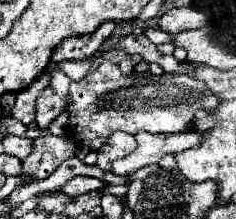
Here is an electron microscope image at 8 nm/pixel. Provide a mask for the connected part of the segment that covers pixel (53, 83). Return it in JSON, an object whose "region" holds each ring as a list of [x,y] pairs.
{"region":[[[54,70],[50,74],[48,88],[38,96],[36,100],[36,124],[38,128],[48,128],[50,122],[66,110],[66,100],[70,78],[62,70]]]}

